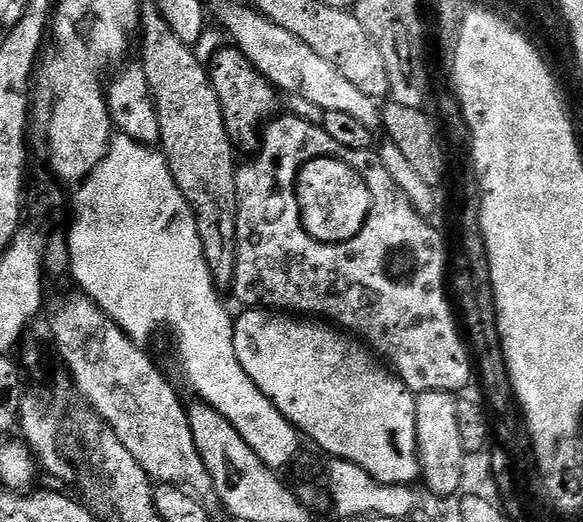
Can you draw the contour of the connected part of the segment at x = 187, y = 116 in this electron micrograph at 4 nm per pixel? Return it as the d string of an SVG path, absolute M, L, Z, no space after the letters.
M150 2L150 4L145 3L143 5L140 14L140 28L138 30L138 48L139 44L140 56L138 56L138 60L139 63L144 65L144 69L146 70L146 82L150 86L152 97L156 103L156 109L158 110L158 126L160 127L162 155L168 162L168 169L174 178L174 182L178 186L178 190L182 190L182 194L186 198L186 202L190 207L192 207L192 213L194 214L196 225L198 226L198 234L202 238L202 250L206 254L206 266L210 266L210 274L212 275L213 282L216 284L216 291L221 294L227 293L234 282L234 270L236 269L236 219L238 218L238 210L236 209L236 169L238 167L238 159L236 160L235 154L237 155L237 153L234 151L232 140L228 137L220 99L214 90L212 78L206 64L199 61L195 56L193 45L182 42L182 40L178 38L177 34L174 34L174 30L170 28L170 23L167 22L166 18L160 12L160 9L157 8L155 3Z

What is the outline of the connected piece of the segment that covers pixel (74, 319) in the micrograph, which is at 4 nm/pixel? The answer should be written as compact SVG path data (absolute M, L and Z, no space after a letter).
M83 294L68 296L52 312L52 336L60 347L60 356L69 368L71 379L81 396L95 408L96 413L118 434L118 442L134 454L134 462L146 470L153 482L177 484L201 498L213 495L212 479L194 446L185 401L180 401L172 384L156 369L156 364L143 352L141 345L130 339L106 313Z

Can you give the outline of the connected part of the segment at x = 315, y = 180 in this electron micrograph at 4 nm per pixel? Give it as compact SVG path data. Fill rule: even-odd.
M332 156L311 160L300 167L296 197L305 230L324 244L341 244L354 238L362 230L372 209L372 195L362 174Z

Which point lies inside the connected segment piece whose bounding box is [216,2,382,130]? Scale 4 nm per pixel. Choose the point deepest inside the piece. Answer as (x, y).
(290, 65)

